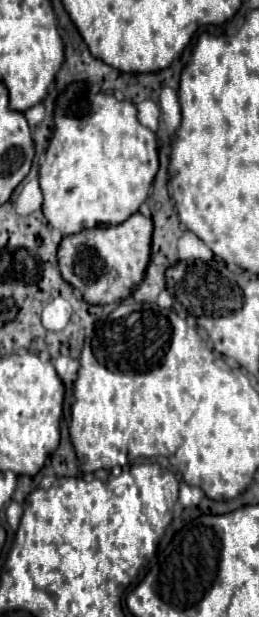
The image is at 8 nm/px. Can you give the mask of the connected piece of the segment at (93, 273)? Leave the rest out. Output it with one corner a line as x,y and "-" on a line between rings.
133,213
121,225
93,227
63,237
59,243
59,269
63,279
73,285
87,303
105,305
125,299
141,283
151,253
153,223
141,213

